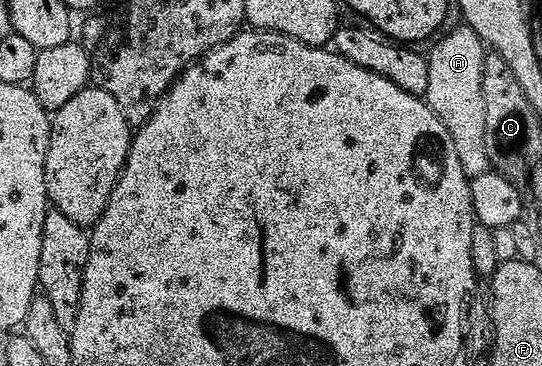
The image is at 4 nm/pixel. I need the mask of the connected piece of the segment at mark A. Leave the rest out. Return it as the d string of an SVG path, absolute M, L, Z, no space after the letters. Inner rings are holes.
M462 25L447 34L451 35L444 34L438 40L440 43L429 51L429 89L425 101L446 125L452 150L457 153L467 177L472 179L492 170L485 136L487 99L484 96L484 73L488 52L483 40L471 27Z

